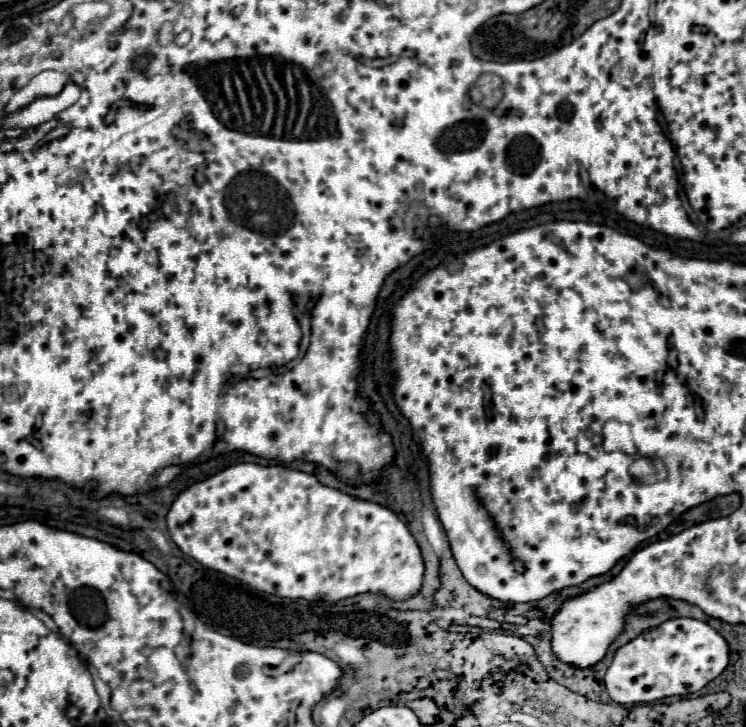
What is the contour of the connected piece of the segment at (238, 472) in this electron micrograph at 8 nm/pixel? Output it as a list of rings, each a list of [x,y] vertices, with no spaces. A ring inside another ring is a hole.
[[[235,464],[189,486],[171,504],[167,528],[173,542],[205,568],[281,598],[337,602],[371,592],[389,600],[407,600],[423,584],[425,566],[421,550],[405,522],[389,508],[327,488],[315,476],[285,466]]]

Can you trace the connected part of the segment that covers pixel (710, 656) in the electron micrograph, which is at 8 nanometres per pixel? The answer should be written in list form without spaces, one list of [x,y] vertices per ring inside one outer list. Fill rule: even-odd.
[[[673,618],[617,648],[605,674],[605,688],[613,702],[639,704],[665,696],[685,696],[701,690],[729,664],[729,648],[707,622],[695,618]]]

